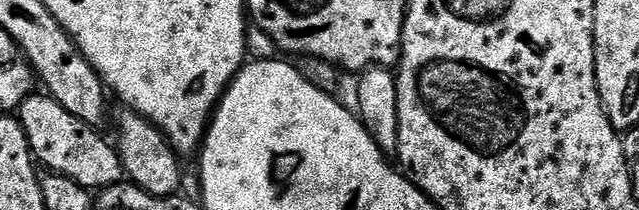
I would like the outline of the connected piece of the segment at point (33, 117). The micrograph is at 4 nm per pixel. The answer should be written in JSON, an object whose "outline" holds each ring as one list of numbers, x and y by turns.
{"outline":[[40,92,31,93,16,114,22,124,22,131,30,142,33,157,46,165,47,171,63,174,87,188,117,186,123,181,124,171,117,149,98,135,95,127,77,119,62,107,57,100]]}

